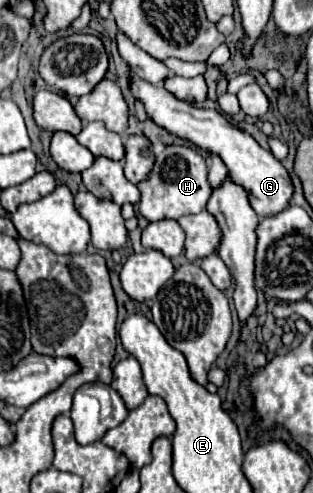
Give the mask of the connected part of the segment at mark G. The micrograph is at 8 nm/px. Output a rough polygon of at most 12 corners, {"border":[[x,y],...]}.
{"border":[[132,81],[146,113],[220,155],[260,217],[290,205],[284,165],[214,109]]}

